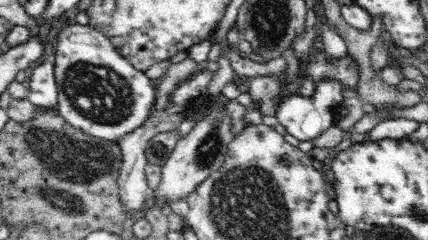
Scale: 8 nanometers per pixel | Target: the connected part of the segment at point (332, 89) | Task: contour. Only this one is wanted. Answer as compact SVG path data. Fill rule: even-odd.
M322 78L315 82L314 94L312 96L295 97L293 94L282 98L282 102L276 108L275 118L278 119L278 124L283 126L287 133L302 142L311 141L313 138L318 138L322 132L326 132L333 125L334 116L337 109L342 105L342 88L343 84L335 78Z

